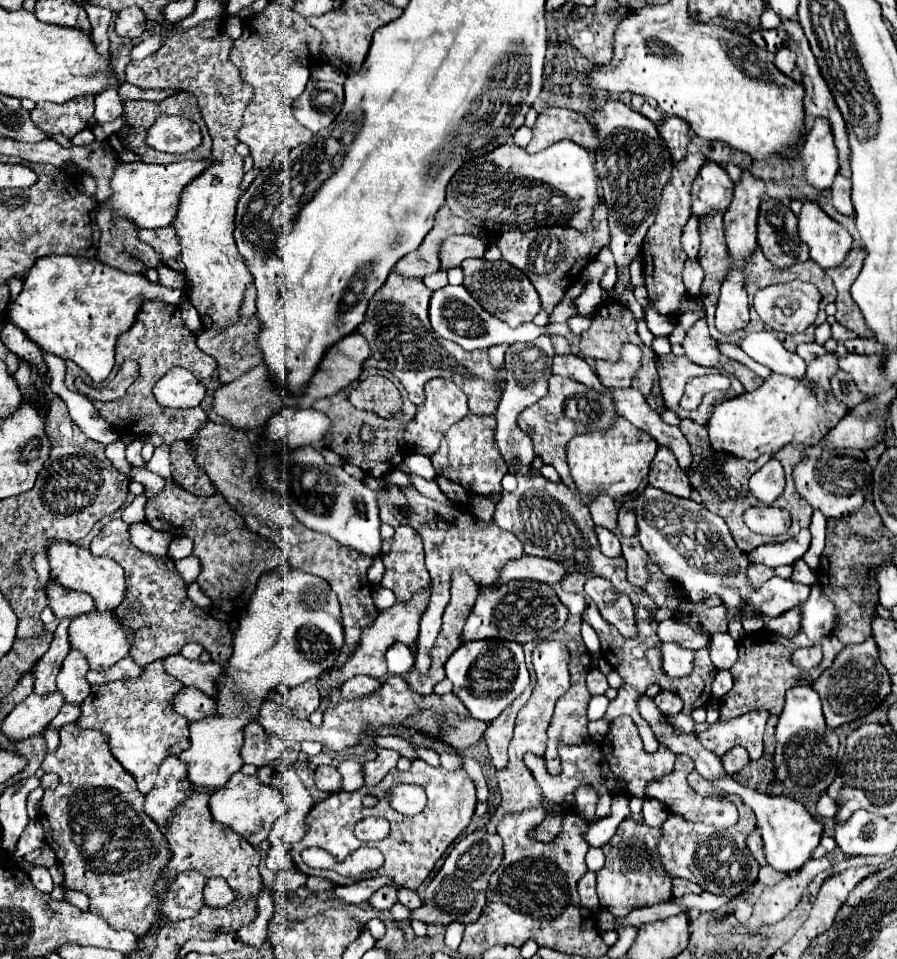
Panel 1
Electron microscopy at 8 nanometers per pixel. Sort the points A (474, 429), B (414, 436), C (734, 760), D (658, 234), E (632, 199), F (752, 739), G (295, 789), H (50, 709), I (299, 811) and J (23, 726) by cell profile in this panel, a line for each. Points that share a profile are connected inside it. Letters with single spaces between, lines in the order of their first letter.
A
B
C
D
E
F
G I
H J

